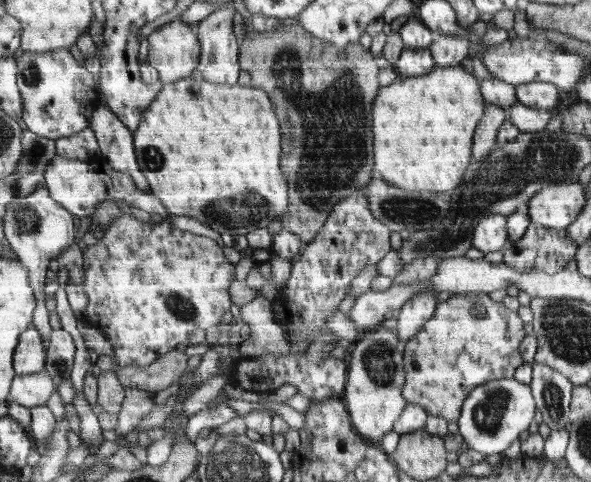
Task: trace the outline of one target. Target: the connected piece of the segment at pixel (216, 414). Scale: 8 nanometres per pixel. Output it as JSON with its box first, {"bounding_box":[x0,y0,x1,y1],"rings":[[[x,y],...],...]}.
{"bounding_box":[186,404,236,443],"rings":[[[222,404],[216,408],[206,408],[197,411],[188,418],[186,437],[194,443],[204,428],[216,430],[218,427],[230,422],[236,417],[236,410],[232,406]]]}

